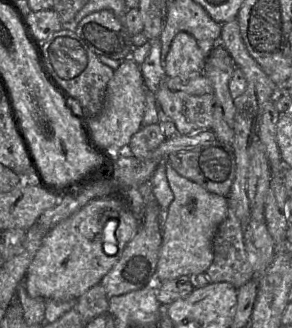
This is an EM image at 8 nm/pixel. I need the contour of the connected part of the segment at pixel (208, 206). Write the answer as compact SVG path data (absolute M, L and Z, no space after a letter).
M166 161L166 175L173 201L163 213L162 242L154 273L154 283L180 276L205 273L213 261L213 239L228 214L227 197L211 193L201 185L179 175Z

